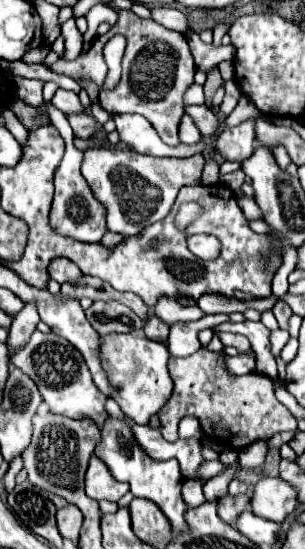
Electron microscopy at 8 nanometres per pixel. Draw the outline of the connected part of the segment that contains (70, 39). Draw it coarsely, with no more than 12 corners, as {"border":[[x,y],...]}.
{"border":[[74,18],[62,24],[64,58],[74,60],[82,52],[82,34]]}

